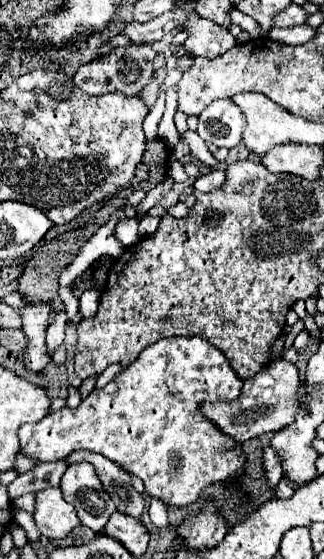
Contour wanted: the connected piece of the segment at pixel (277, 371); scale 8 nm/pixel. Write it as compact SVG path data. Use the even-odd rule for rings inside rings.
M278 359L278 361L272 361L270 365L266 365L254 377L246 379L244 389L236 401L216 403L216 405L206 403L202 407L202 411L224 433L228 433L230 437L244 443L250 437L264 435L264 433L278 431L278 429L286 429L286 425L290 425L290 421L296 421L296 417L306 409L304 405L298 405L298 389L302 389L302 379L300 379L296 365L290 361Z

